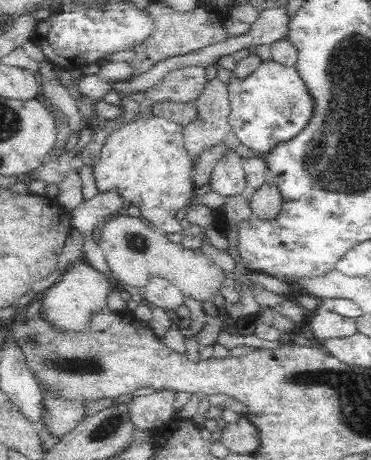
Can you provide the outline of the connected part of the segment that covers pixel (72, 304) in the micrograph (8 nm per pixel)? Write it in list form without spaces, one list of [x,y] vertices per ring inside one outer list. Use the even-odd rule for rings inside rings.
[[[85,259],[75,262],[42,297],[42,310],[45,316],[59,330],[84,330],[88,326],[92,311],[106,305],[106,294],[115,284],[106,276],[90,266]]]

